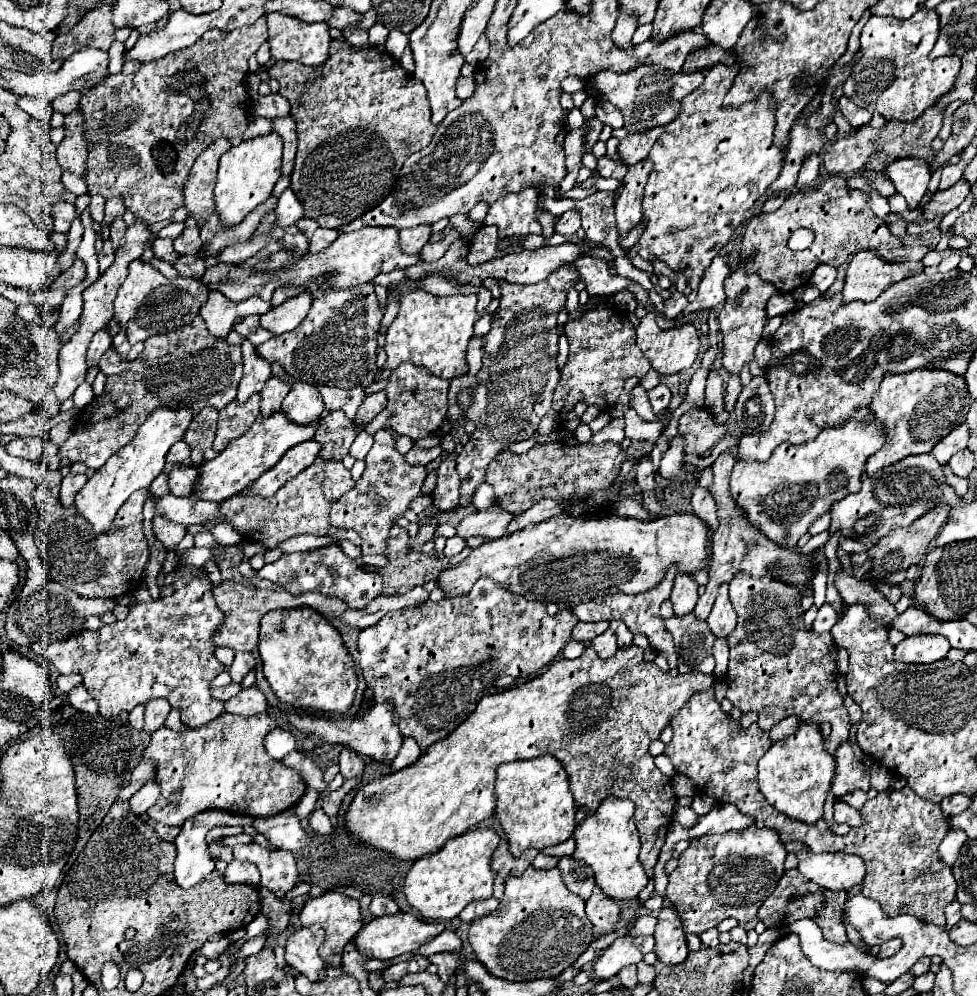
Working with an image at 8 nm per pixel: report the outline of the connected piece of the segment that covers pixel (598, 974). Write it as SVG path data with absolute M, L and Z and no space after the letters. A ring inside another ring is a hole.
M624 935L624 937L618 937L596 959L596 963L594 963L594 977L596 979L610 979L622 967L642 961L642 957L646 953L650 953L652 949L654 949L654 937L652 935L638 935L638 937Z

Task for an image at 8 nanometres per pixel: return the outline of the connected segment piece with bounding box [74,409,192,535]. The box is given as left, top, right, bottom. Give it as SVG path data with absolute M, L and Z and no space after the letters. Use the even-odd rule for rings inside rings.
M156 409L138 429L138 435L132 443L128 443L122 451L114 453L94 475L86 481L86 485L76 493L74 507L80 517L84 517L92 525L92 533L104 533L110 529L118 509L122 503L138 489L148 489L150 483L162 473L164 457L168 449L182 439L184 431L192 421L190 411L186 409Z

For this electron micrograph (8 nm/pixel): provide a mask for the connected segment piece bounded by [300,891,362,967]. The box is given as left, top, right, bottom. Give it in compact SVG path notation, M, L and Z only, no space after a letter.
M326 891L324 895L320 895L318 899L310 899L306 901L304 909L302 909L302 915L300 915L300 921L302 921L302 927L310 927L314 923L318 923L324 931L326 931L326 939L319 948L319 954L324 963L328 967L340 967L340 961L342 961L342 949L344 945L360 931L362 927L362 919L360 919L360 905L356 899L344 895L344 893L338 893L338 891Z

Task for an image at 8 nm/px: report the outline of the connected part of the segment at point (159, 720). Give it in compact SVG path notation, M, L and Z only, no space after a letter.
M150 699L146 701L144 711L144 731L152 733L154 729L160 729L164 725L164 719L170 711L170 703L166 699Z

